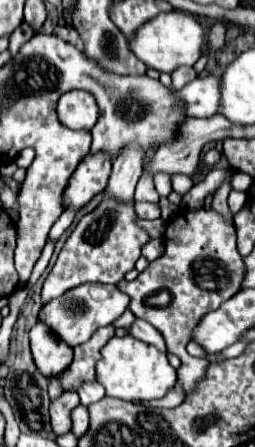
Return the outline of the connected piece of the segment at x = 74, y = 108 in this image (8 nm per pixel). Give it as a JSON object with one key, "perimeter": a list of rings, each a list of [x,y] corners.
{"perimeter":[[[68,91],[58,101],[58,119],[70,129],[90,131],[98,121],[98,105],[88,91]]]}

